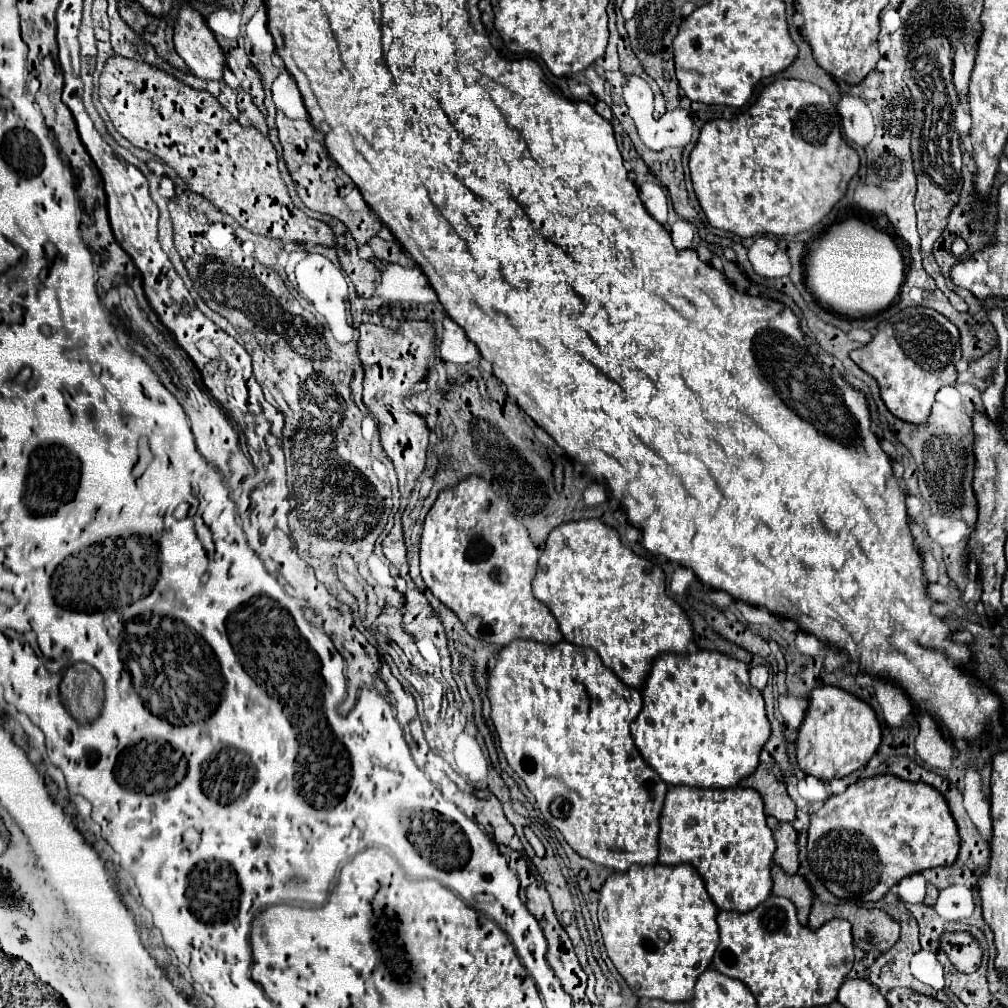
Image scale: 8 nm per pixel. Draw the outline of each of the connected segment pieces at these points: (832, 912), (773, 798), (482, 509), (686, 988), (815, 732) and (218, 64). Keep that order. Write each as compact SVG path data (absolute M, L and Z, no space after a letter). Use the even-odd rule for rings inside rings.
M815 900L809 916L809 928L817 930L833 918L849 920L853 926L853 944L867 954L887 952L901 934L899 924L883 910L867 910L857 904L825 904Z
M759 764L757 770L739 782L739 786L753 788L765 802L765 814L775 816L781 822L795 820L795 802L789 798L783 782L783 774L775 764Z
M469 476L455 488L443 490L425 518L421 536L421 576L433 596L451 608L467 632L477 640L487 640L499 648L517 638L539 640L543 644L563 642L555 616L531 592L537 562L539 548L531 542L527 528L509 512L507 502L503 502L479 476Z
M691 864L679 866L631 866L627 872L613 872L601 888L599 928L605 948L617 972L639 998L659 998L665 1002L689 1002L697 978L709 968L719 946L717 906L711 902L705 882Z
M819 686L809 696L807 716L797 738L797 762L805 774L821 780L845 778L863 768L881 744L881 726L875 710L857 696L835 688Z
M189 4L179 8L175 18L173 42L177 54L185 60L189 70L203 80L221 80L225 68L225 56L221 46L211 34L205 18Z

